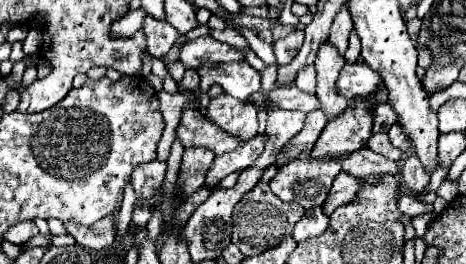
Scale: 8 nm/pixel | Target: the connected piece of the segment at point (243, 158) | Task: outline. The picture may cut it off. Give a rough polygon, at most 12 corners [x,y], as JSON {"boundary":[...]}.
{"boundary":[[263,136],[221,154],[207,170],[205,188],[213,190],[233,172],[243,172],[263,152]]}

